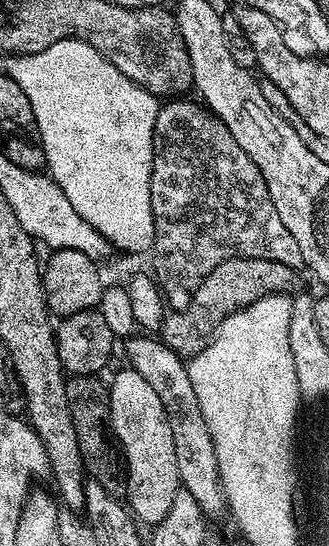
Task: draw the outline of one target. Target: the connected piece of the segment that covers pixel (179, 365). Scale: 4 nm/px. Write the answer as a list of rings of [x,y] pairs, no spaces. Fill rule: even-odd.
[[[130,336],[124,339],[123,353],[128,358],[128,365],[163,400],[163,408],[169,417],[171,432],[175,436],[175,462],[179,464],[179,476],[182,487],[199,500],[201,511],[206,519],[213,520],[216,514],[224,515],[225,493],[219,480],[219,460],[215,460],[215,444],[211,440],[211,432],[207,432],[207,420],[203,420],[203,412],[199,412],[199,399],[195,397],[195,387],[191,384],[189,367],[186,359],[181,358],[174,350],[157,336]]]

